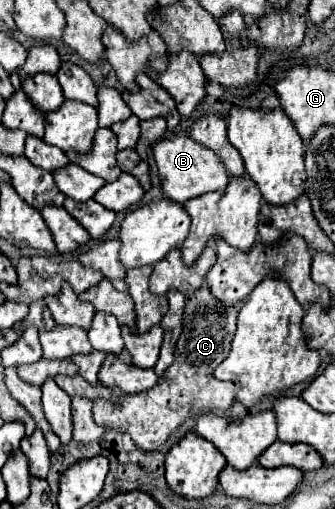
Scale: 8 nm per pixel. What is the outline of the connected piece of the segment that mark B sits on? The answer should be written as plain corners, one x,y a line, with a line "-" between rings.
186,133
176,135
172,139
160,139
158,143
154,143
152,151
160,171
164,195
176,203
186,203
192,197
198,197
208,191
218,191
228,185
228,173
220,157
208,147
192,141

